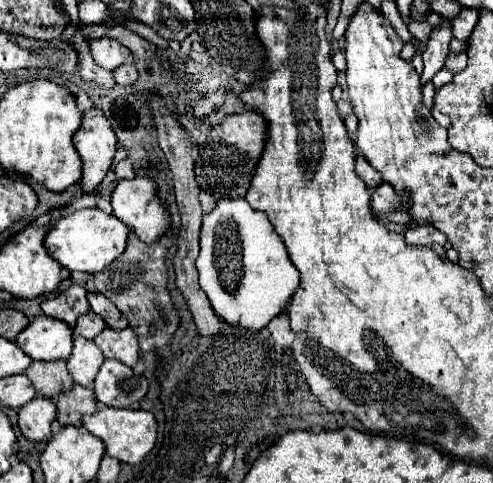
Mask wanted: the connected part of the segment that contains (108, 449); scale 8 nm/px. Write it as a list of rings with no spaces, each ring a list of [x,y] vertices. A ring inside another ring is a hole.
[[[101,406],[97,414],[83,416],[83,426],[105,444],[105,454],[113,456],[127,464],[139,464],[155,446],[157,442],[157,422],[151,412],[145,410],[115,410]]]

